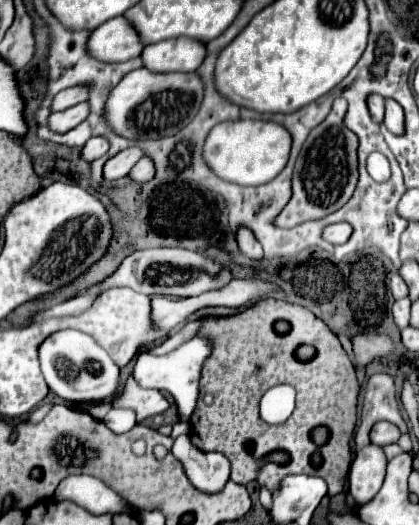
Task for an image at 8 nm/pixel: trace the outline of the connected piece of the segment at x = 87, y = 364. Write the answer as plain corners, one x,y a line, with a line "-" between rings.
56,331
48,335
38,347
42,375
48,387
70,403
82,401
104,401
116,395
120,383
120,367
108,357
108,353
82,331

